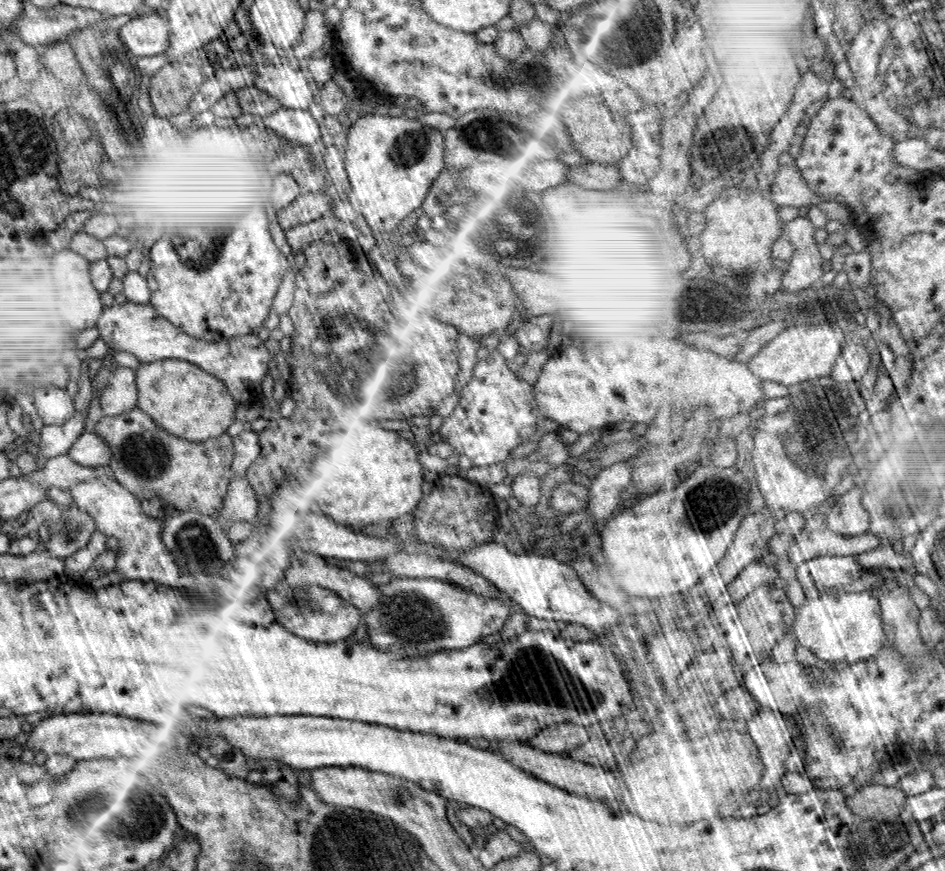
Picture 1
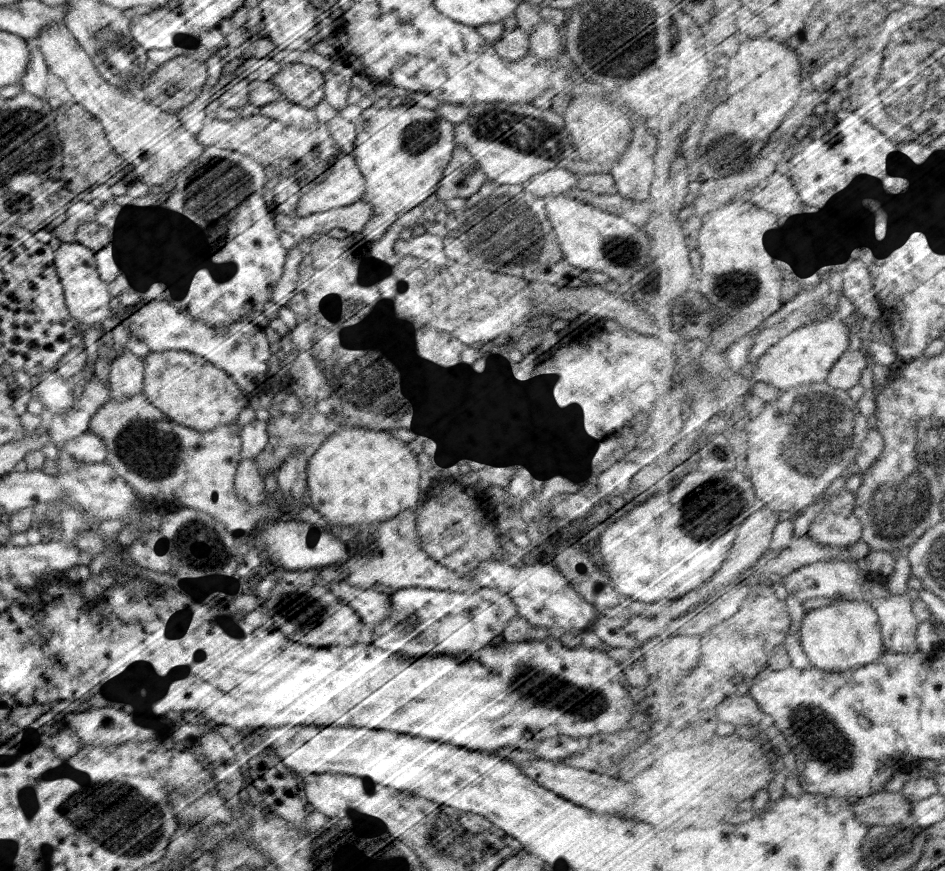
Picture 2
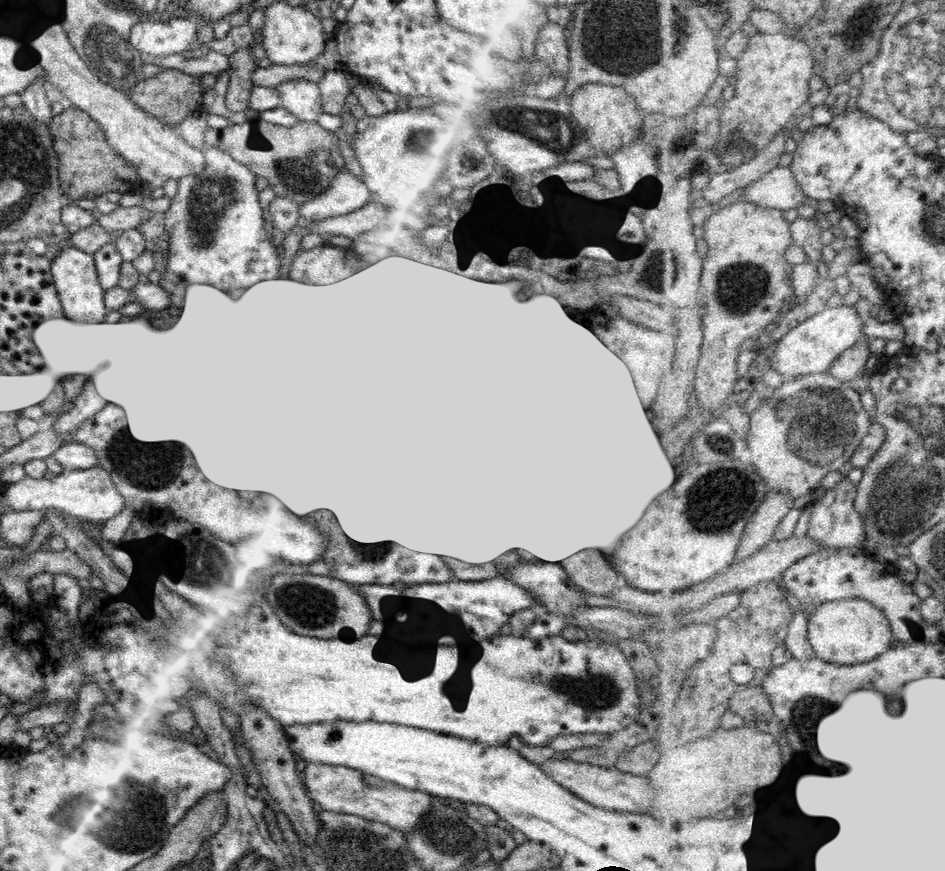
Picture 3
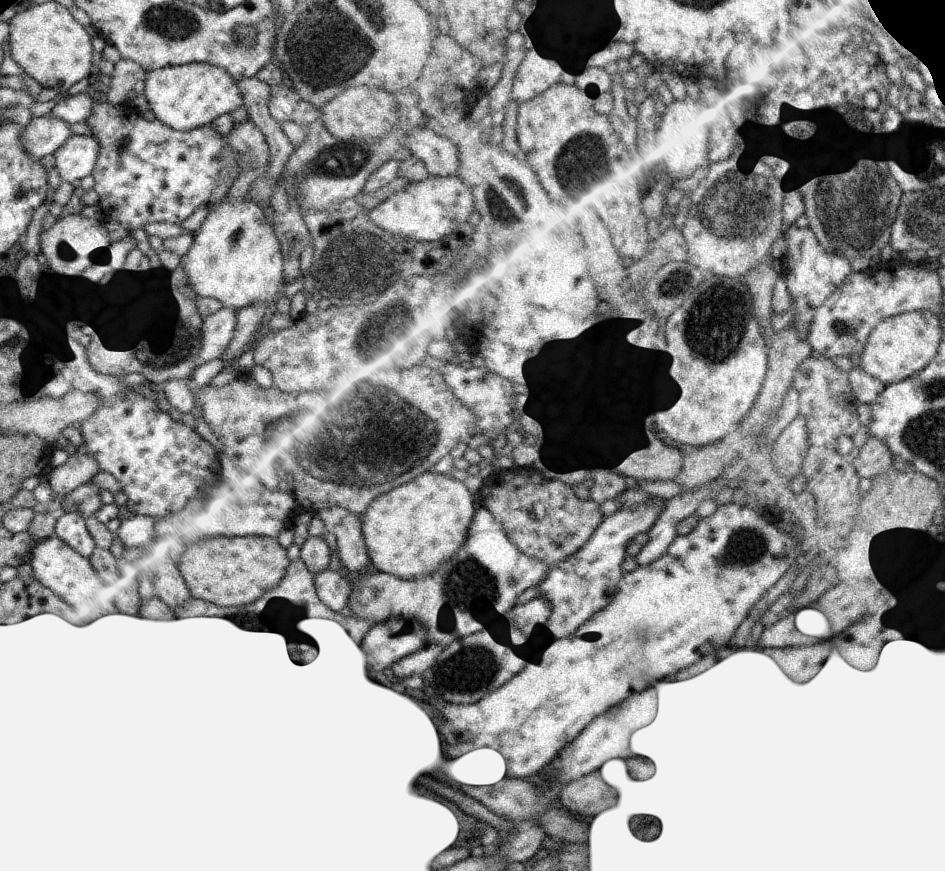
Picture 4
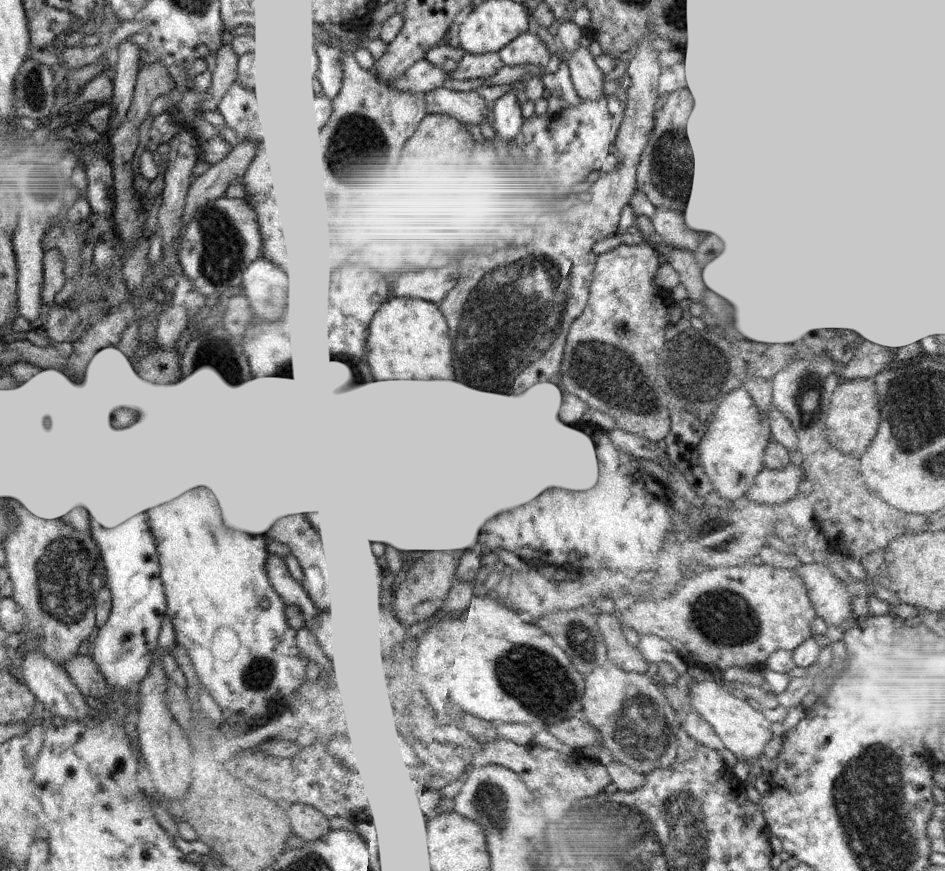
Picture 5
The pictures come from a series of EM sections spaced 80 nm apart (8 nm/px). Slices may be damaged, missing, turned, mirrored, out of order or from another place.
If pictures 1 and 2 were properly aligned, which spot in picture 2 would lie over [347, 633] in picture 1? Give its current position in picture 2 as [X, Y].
[343, 640]

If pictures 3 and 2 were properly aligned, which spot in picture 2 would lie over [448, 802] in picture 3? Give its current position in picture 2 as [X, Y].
[444, 809]

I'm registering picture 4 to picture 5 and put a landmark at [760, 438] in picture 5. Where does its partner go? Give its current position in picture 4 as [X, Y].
[403, 188]

